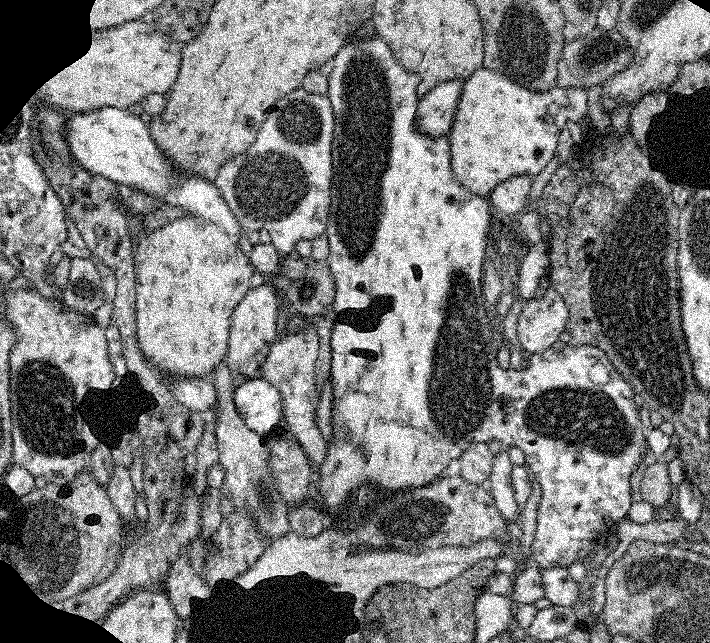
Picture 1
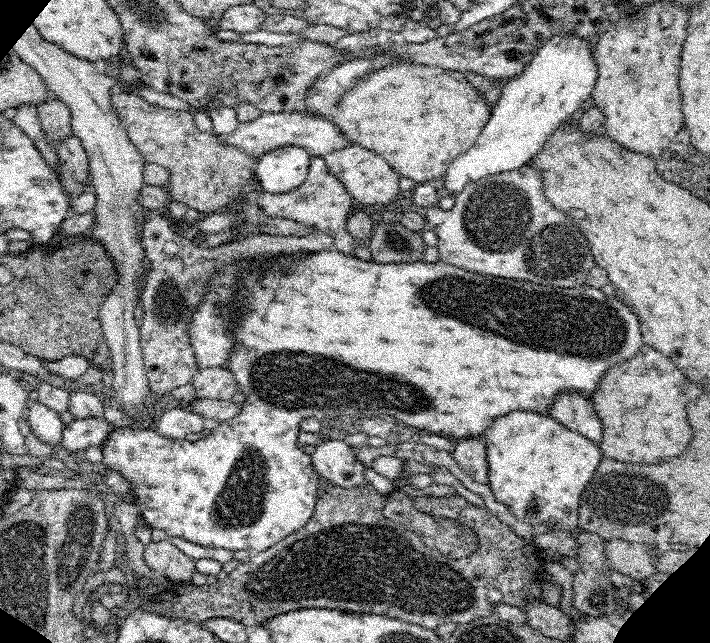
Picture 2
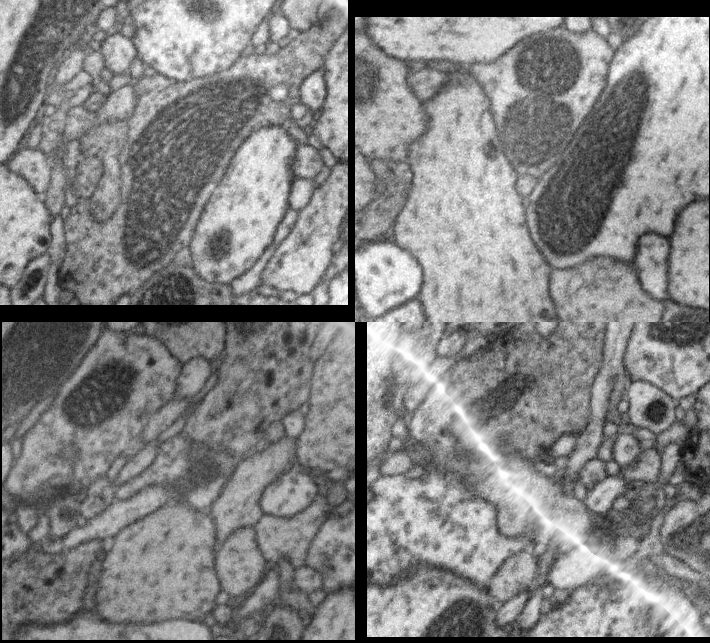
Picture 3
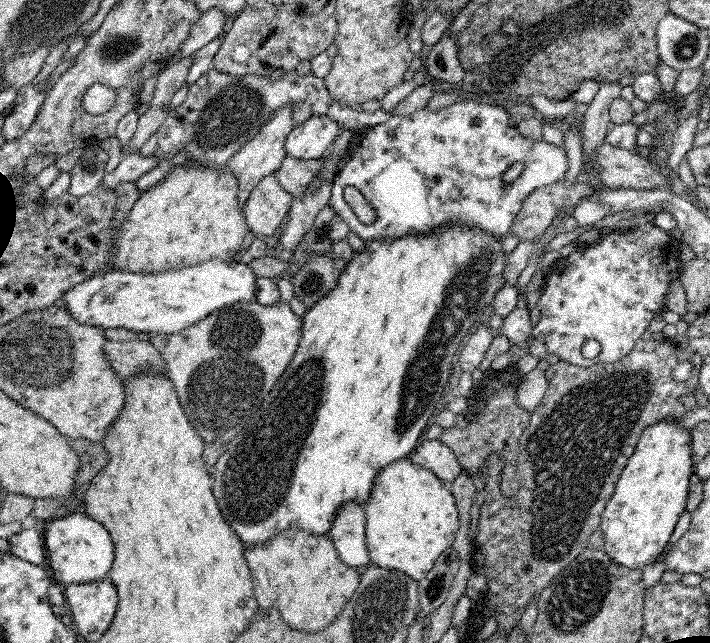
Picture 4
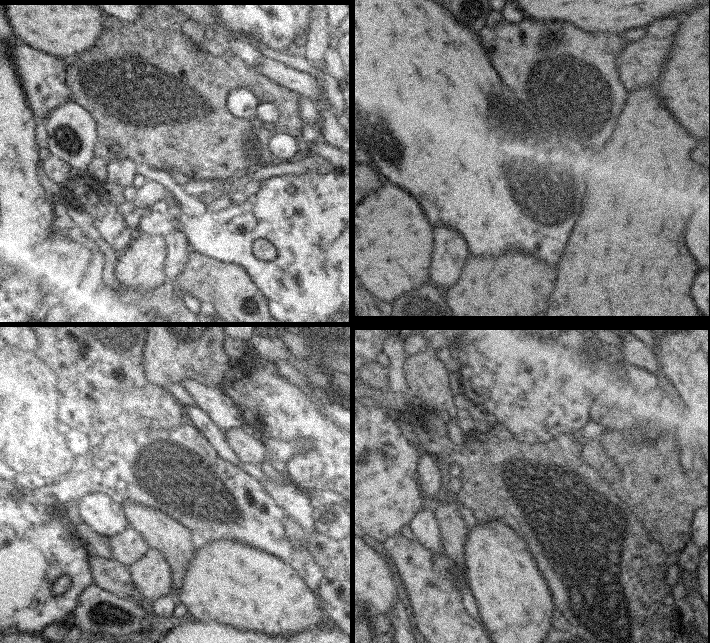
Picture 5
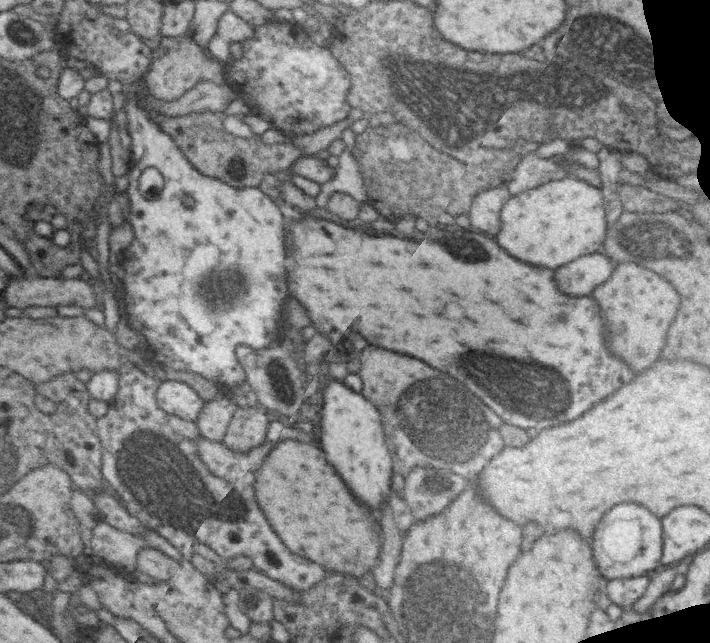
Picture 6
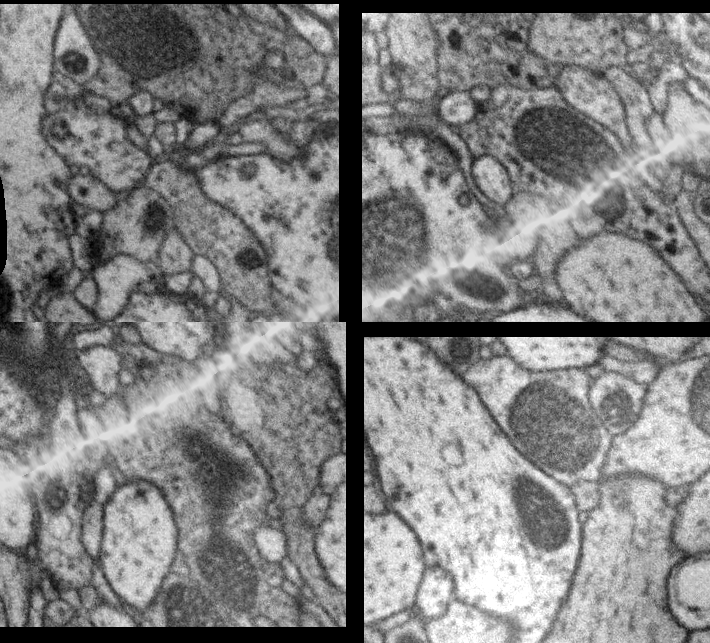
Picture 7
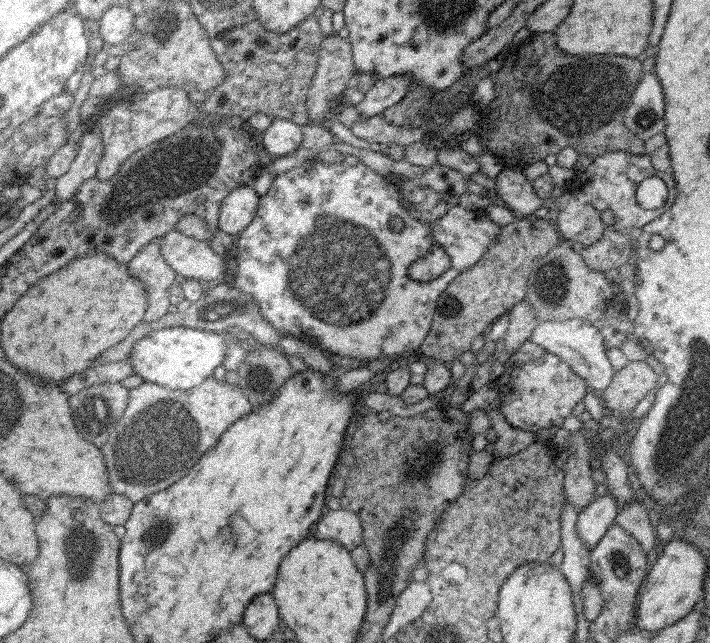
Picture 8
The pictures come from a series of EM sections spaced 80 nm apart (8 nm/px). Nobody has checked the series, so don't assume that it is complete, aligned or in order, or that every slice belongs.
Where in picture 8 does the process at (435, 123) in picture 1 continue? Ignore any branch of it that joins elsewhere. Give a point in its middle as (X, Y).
(261, 617)

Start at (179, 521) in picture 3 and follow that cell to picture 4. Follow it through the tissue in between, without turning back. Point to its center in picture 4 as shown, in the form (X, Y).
(192, 217)

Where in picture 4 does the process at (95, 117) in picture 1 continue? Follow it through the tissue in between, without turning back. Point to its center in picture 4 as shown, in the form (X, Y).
(164, 304)

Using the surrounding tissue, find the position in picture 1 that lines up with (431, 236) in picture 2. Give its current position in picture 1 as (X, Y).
(301, 250)

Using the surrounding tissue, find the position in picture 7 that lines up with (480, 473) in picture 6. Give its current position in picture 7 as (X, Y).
(615, 454)

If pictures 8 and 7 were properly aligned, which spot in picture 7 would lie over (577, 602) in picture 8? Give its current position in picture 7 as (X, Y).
(103, 529)

